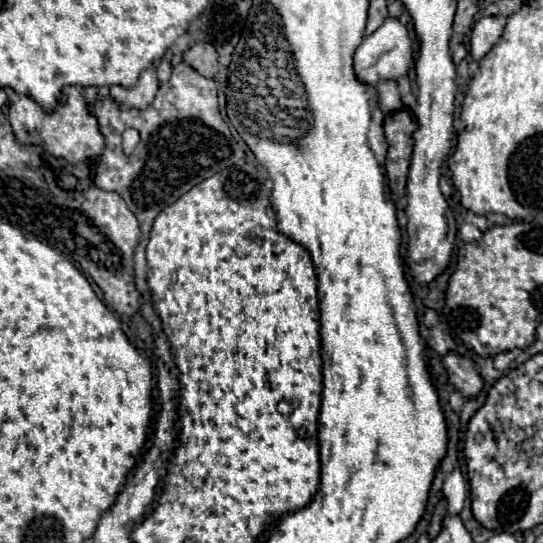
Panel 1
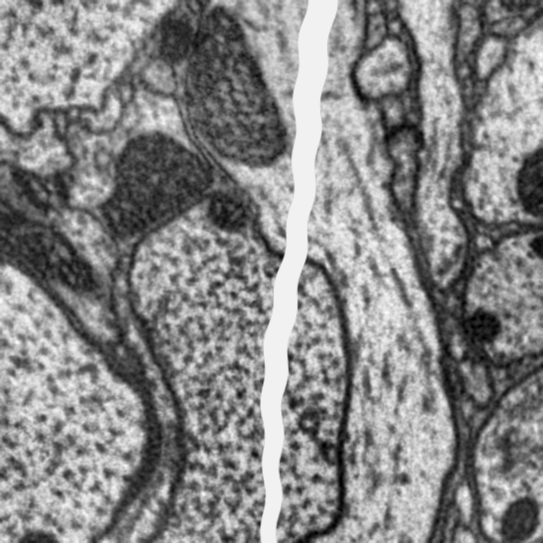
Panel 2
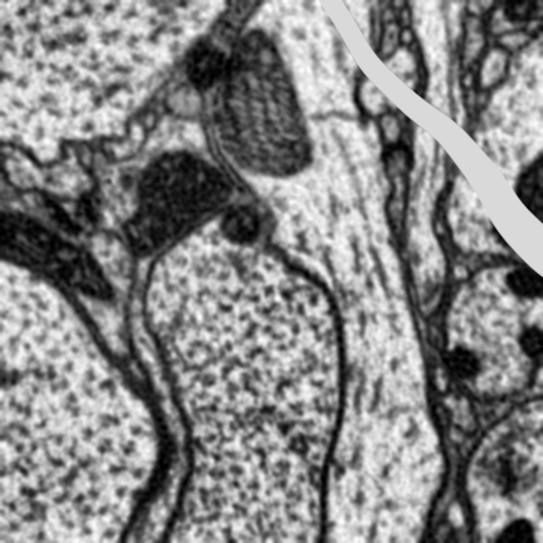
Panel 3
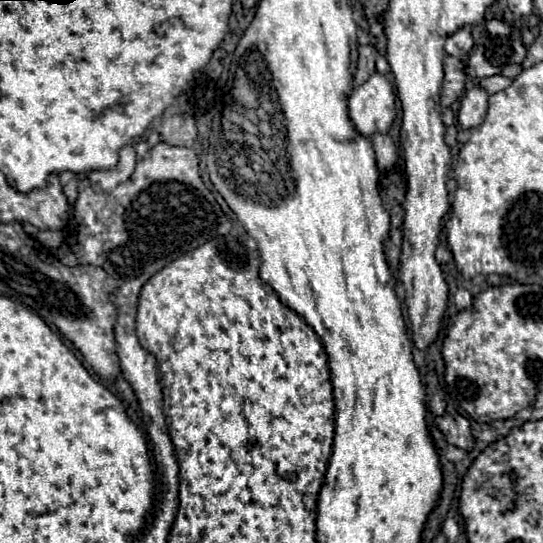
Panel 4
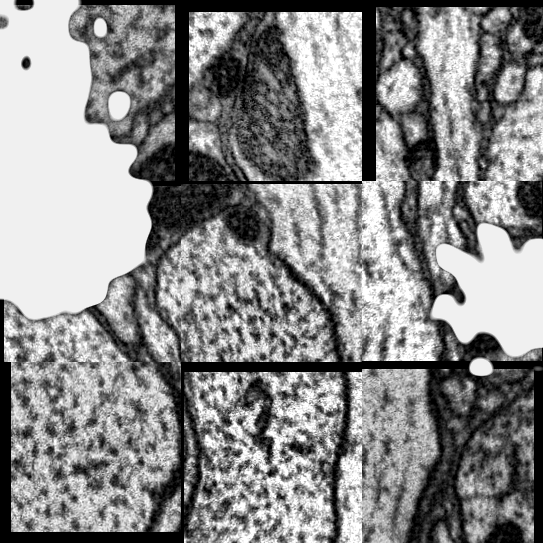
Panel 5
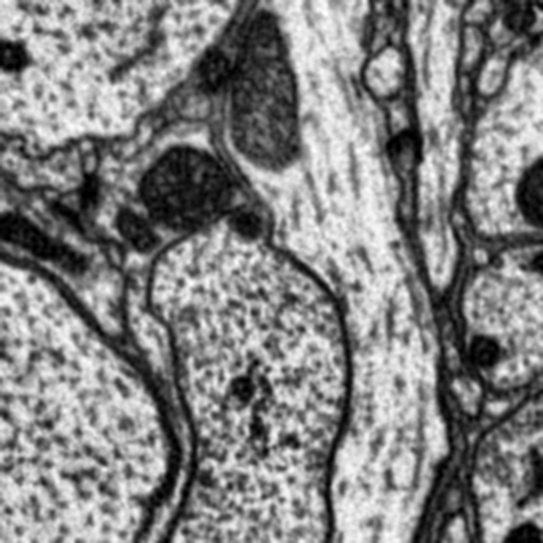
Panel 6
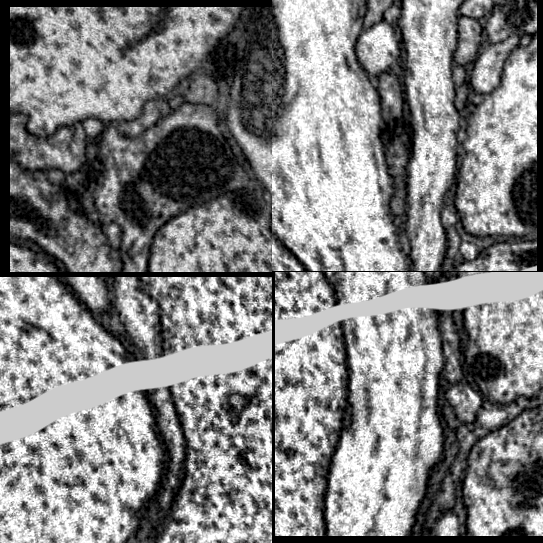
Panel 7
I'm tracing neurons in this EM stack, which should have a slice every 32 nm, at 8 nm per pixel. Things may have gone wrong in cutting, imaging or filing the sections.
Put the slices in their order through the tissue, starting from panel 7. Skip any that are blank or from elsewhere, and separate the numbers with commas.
7, 6, 5, 4, 3, 2, 1

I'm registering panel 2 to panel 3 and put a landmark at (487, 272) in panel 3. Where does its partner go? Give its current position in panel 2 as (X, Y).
(514, 239)

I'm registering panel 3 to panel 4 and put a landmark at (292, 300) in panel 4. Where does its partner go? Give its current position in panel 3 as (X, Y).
(302, 259)

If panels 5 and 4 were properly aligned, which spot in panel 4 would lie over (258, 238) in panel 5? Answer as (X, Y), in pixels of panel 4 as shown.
(247, 265)

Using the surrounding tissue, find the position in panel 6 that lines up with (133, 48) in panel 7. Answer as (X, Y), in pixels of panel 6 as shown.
(123, 66)

